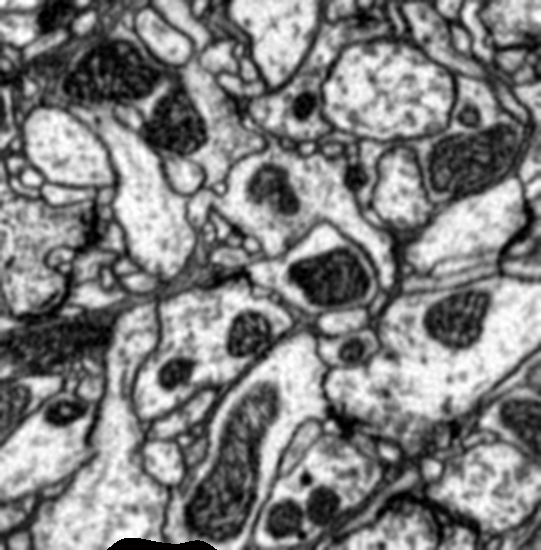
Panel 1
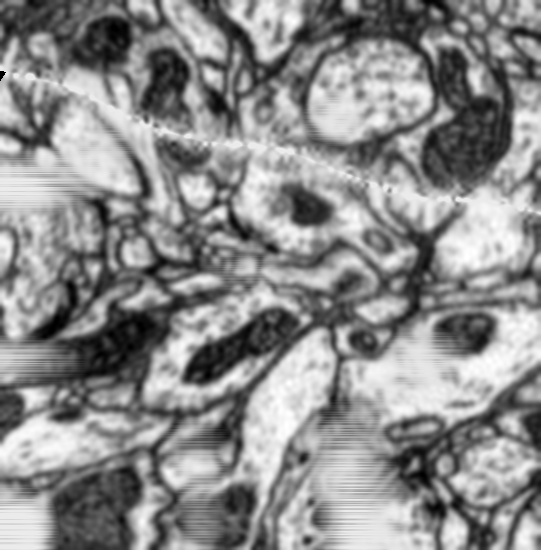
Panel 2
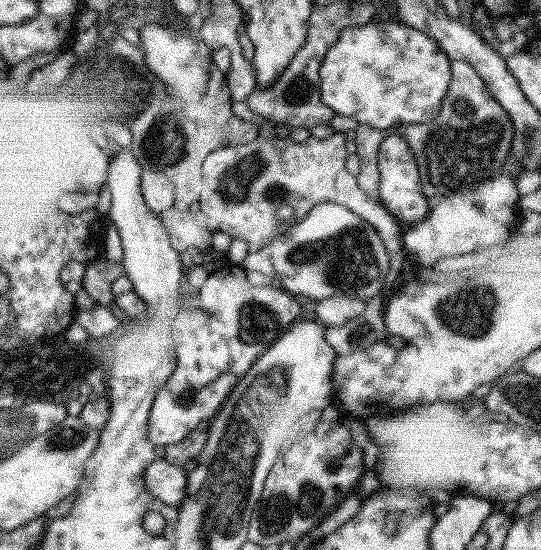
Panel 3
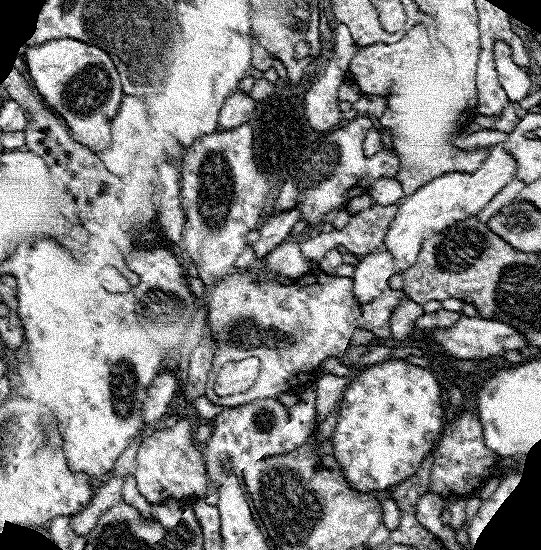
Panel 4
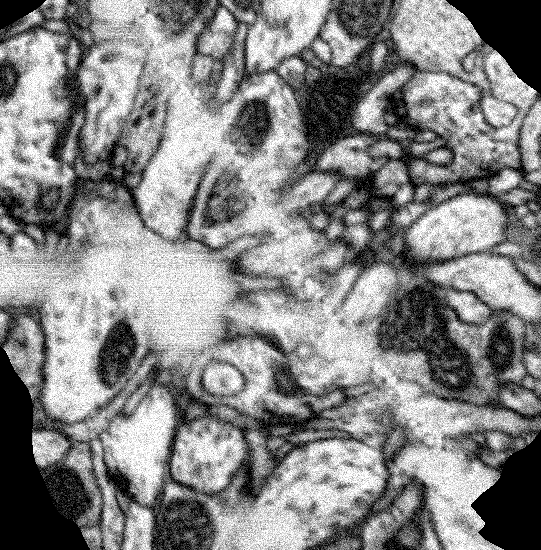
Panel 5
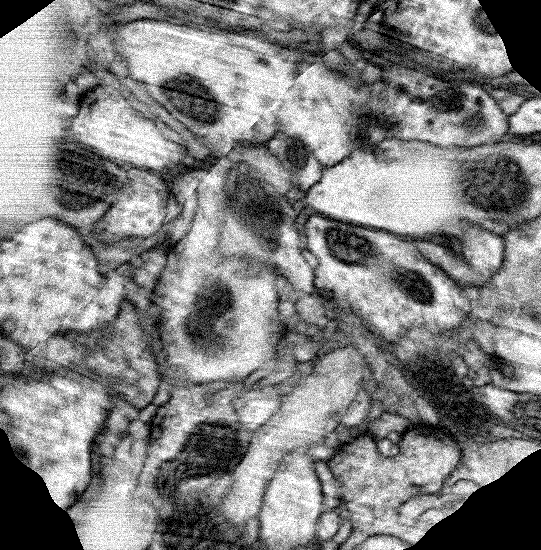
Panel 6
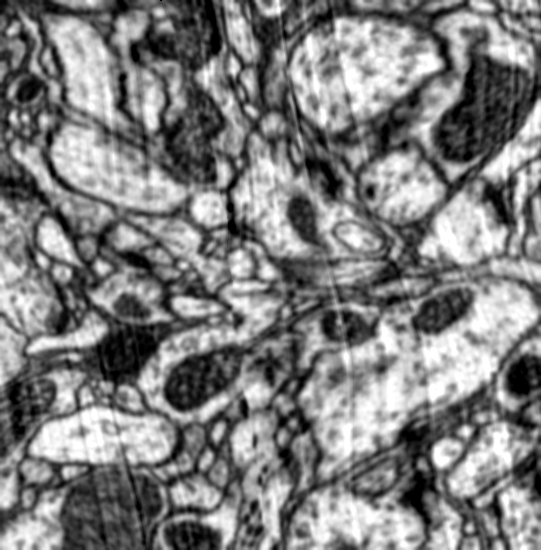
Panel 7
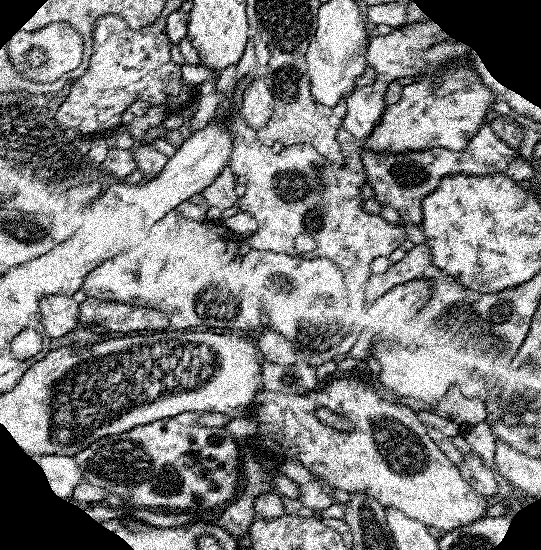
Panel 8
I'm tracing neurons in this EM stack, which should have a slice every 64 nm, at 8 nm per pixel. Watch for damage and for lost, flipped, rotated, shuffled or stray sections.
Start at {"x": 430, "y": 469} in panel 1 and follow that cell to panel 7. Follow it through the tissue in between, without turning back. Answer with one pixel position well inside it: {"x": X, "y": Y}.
{"x": 446, "y": 451}

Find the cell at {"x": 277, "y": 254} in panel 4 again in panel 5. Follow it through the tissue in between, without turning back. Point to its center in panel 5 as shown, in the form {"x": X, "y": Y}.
{"x": 269, "y": 258}

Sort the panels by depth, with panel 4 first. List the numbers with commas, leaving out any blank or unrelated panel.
4, 7, 5, 2, 6, 1, 3, 8

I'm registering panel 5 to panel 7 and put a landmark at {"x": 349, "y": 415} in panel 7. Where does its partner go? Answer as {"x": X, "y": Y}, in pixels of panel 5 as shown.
{"x": 106, "y": 225}

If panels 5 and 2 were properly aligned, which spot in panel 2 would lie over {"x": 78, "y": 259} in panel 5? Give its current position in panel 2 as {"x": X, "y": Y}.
{"x": 417, "y": 427}

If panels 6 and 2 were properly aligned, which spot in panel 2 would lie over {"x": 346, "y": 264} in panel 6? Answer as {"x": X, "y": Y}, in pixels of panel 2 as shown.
{"x": 260, "y": 313}

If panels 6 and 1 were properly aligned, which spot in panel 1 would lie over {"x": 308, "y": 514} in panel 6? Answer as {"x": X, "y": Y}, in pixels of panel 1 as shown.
{"x": 52, "y": 162}

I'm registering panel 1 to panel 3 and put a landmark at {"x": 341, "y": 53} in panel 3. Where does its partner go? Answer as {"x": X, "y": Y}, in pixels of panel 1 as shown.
{"x": 350, "y": 67}

